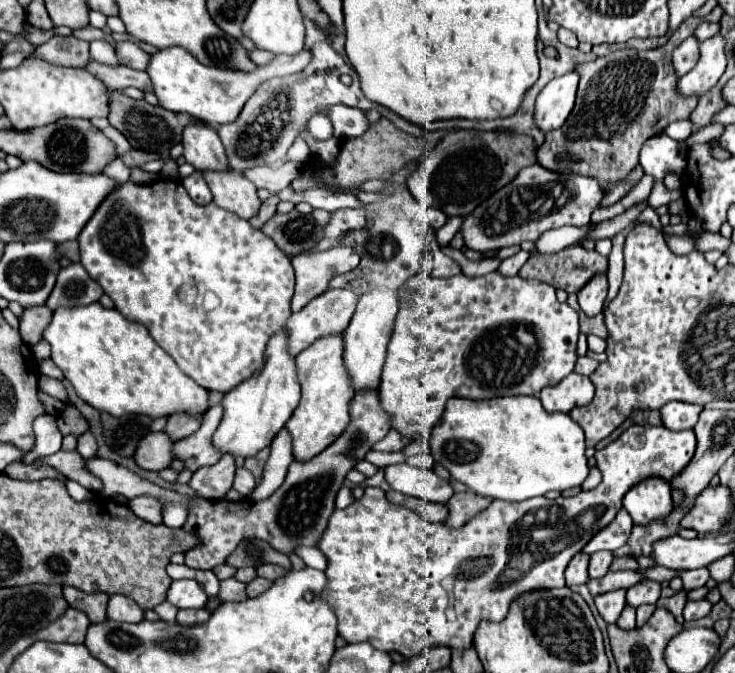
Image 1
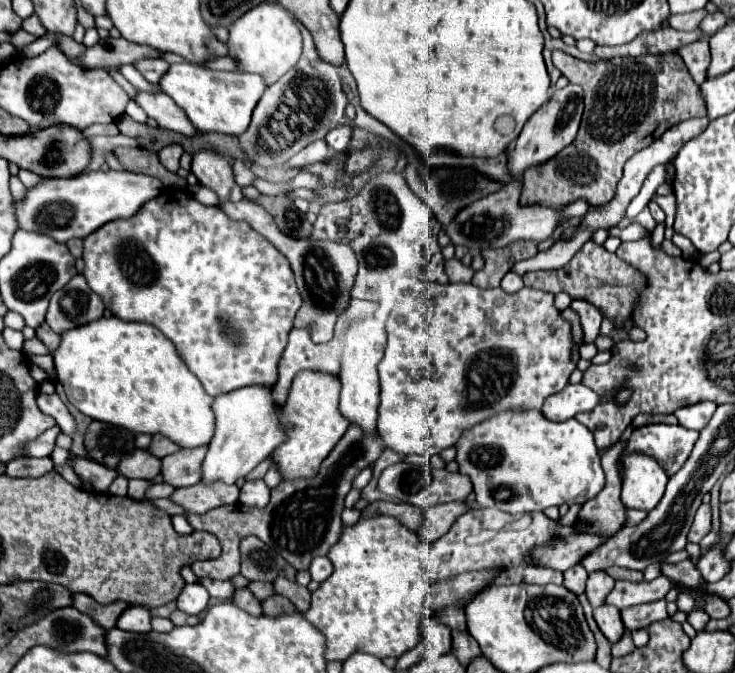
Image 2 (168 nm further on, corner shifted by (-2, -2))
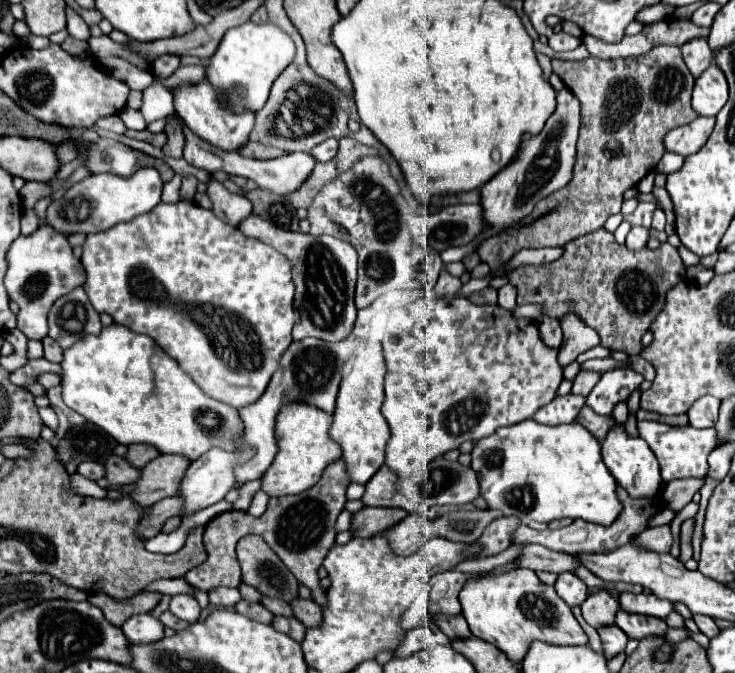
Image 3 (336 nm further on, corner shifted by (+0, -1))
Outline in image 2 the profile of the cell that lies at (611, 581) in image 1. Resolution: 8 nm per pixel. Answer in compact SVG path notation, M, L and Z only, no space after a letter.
M658 576L650 582L630 582L630 580L616 580L612 592L606 596L606 604L616 608L628 608L644 602L654 602L666 596L670 590L670 580L666 576Z

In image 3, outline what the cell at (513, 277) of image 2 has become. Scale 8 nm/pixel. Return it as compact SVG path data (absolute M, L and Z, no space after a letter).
M504 285L498 289L498 305L508 311L516 307L516 293L514 293L512 285Z

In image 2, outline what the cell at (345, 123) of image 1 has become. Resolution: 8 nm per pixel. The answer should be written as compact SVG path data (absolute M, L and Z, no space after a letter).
M338 124L336 128L332 128L328 134L326 134L326 142L328 146L334 150L334 152L344 152L346 148L350 148L348 144L352 144L352 126L342 126Z

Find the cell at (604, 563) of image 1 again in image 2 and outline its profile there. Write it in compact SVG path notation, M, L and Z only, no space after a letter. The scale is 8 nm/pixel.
M604 570L590 572L586 582L586 596L594 608L604 604L604 598L612 590L612 584L614 584L614 578L610 578Z

